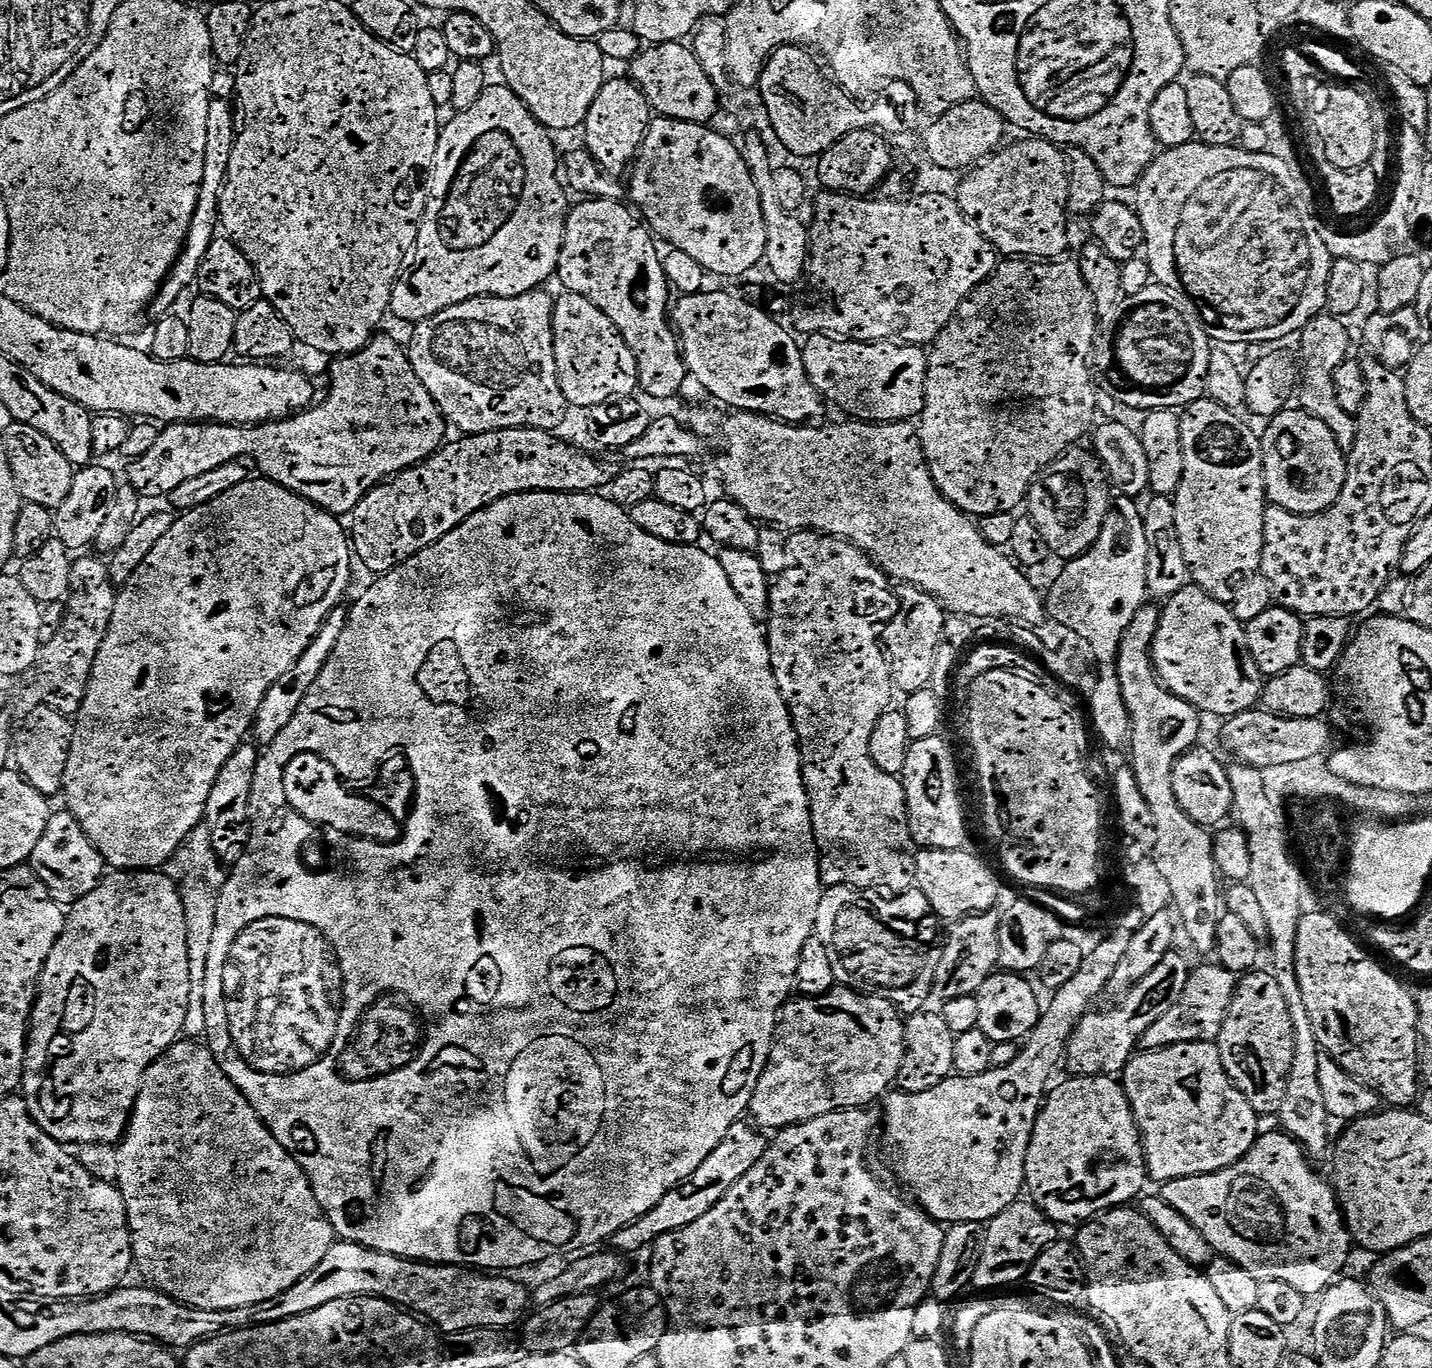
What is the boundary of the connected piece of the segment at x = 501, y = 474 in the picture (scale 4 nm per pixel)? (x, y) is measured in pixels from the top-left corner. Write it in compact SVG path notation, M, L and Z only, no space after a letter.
M498 428L468 434L457 444L445 443L439 452L429 456L423 464L408 468L393 476L378 488L372 489L350 513L350 543L354 556L369 568L372 574L391 572L406 563L414 554L438 542L475 512L482 512L494 502L519 492L595 492L607 489L617 476L618 468L559 440L559 435L544 432L541 428Z

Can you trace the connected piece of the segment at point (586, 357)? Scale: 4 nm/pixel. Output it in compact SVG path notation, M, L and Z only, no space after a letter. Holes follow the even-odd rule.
M561 291L552 306L554 358L562 394L573 409L587 410L608 400L628 398L637 391L640 379L634 354L618 334L618 330L582 294ZM560 295L560 296L559 296ZM633 391L633 392L632 392Z

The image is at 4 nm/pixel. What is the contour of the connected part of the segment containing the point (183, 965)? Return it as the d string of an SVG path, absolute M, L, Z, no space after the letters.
M116 870L105 875L99 886L82 901L84 913L76 924L76 933L68 944L68 953L57 972L46 970L40 976L36 1007L32 1009L28 1056L24 1060L24 1079L22 1098L28 1103L28 1113L34 1122L50 1138L59 1140L65 1146L72 1144L109 1144L115 1145L123 1133L128 1131L128 1117L140 1093L140 1083L146 1070L167 1048L181 1039L180 1031L188 1020L188 1007L192 1004L194 982L190 978L190 954L188 953L188 930L186 910L182 906L180 892L175 882L160 870Z

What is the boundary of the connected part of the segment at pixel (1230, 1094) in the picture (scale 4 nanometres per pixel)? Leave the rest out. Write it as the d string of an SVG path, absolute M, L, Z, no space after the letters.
M1199 1040L1144 1050L1124 1068L1124 1093L1140 1127L1153 1181L1217 1172L1238 1163L1256 1147L1262 1132L1258 1113L1229 1078L1225 1057L1216 1046Z

